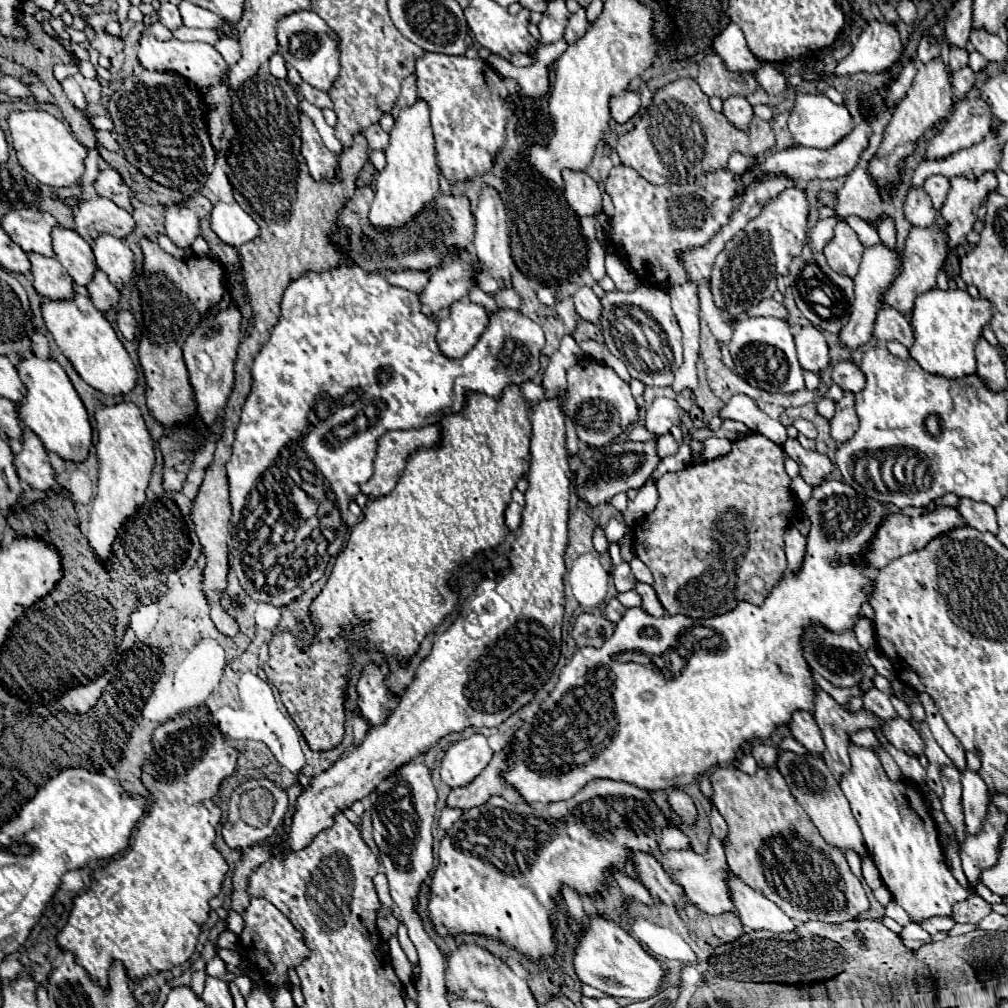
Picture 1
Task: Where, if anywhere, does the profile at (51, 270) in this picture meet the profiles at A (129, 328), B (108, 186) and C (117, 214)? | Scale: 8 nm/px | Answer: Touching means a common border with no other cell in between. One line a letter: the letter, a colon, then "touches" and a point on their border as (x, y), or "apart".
A: apart
B: apart
C: apart

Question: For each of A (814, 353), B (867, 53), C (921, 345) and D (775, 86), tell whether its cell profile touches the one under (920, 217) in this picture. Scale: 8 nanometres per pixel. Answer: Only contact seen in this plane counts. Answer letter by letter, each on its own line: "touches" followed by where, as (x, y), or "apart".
A: apart
B: apart
C: apart
D: apart

